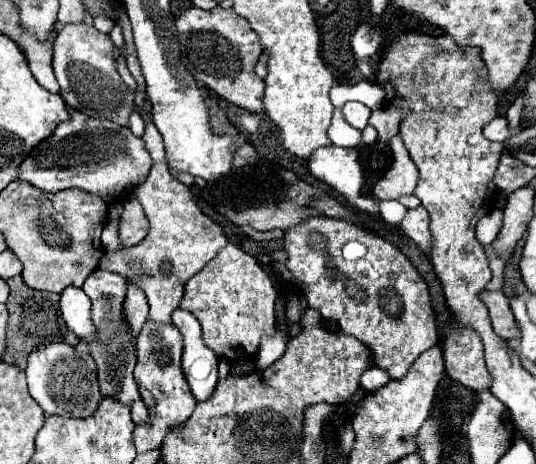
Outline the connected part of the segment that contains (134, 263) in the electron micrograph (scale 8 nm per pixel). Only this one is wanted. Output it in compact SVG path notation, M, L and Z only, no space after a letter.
M148 122L146 132L142 136L146 150L150 152L154 164L150 170L148 180L142 186L136 186L134 194L138 196L148 220L150 220L150 232L144 238L144 242L132 246L130 250L112 252L100 260L102 270L120 270L126 278L130 278L132 284L140 286L146 292L148 304L150 304L150 320L158 324L170 324L172 312L180 306L184 284L202 268L206 266L218 252L228 244L228 238L220 224L210 220L198 204L194 202L192 192L188 186L178 182L166 162L166 150L162 142L162 134L158 128Z

